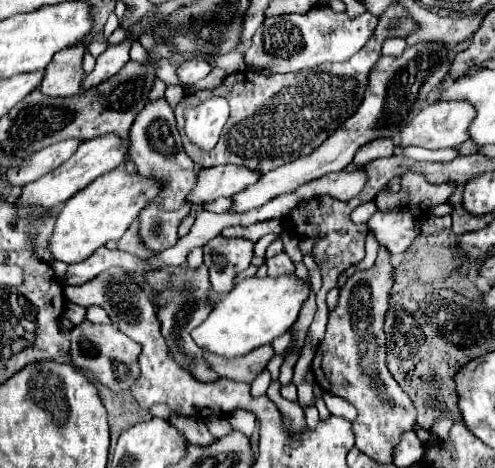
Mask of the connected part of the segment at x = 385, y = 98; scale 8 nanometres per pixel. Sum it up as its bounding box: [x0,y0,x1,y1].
[231,43,451,213]

